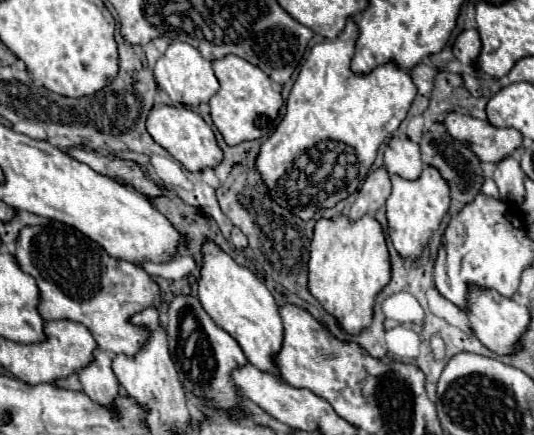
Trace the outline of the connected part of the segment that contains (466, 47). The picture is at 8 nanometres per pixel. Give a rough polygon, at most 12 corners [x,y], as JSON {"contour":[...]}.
{"contour":[[466,29],[456,37],[452,53],[470,65],[478,57],[478,31]]}

